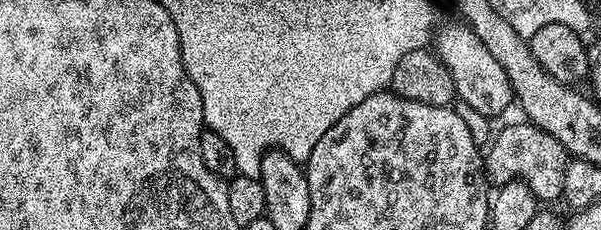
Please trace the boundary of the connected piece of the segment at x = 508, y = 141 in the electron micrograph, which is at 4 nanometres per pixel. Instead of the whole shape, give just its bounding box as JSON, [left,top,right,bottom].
[484,124,570,203]

